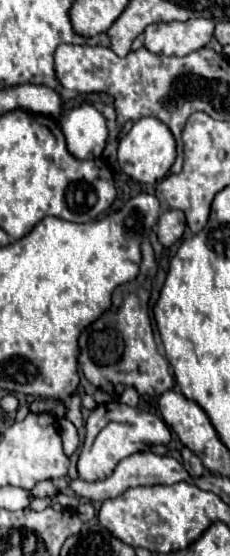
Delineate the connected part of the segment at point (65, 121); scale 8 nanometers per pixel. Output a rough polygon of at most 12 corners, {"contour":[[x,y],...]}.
{"contour":[[93,106],[73,108],[59,124],[73,158],[101,156],[107,126]]}

